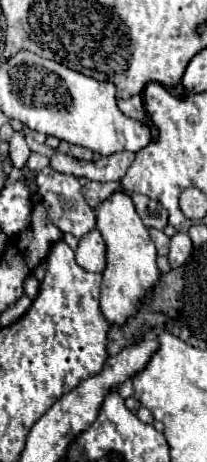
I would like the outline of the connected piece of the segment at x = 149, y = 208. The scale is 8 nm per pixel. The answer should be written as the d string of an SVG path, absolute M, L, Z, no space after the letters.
M128 191L128 197L134 201L136 213L140 215L140 219L146 227L164 229L168 225L168 211L164 211L164 207L160 207L160 203L156 203L156 199L148 199L146 195L132 195L130 191Z

